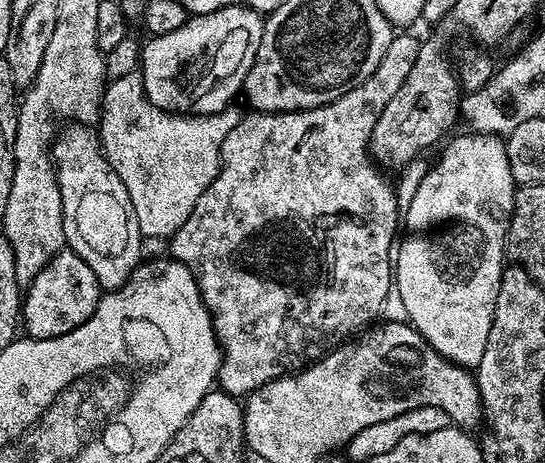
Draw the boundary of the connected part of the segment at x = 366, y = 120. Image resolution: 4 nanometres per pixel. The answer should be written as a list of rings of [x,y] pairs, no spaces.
[[[400,31],[393,36],[390,47],[386,47],[386,55],[382,55],[382,63],[374,67],[374,75],[370,75],[370,79],[330,103],[313,109],[296,109],[292,113],[245,112],[238,127],[234,127],[234,131],[230,131],[222,143],[220,174],[212,180],[210,187],[206,187],[206,191],[202,191],[186,223],[182,223],[182,227],[178,227],[176,234],[170,238],[171,256],[185,265],[200,284],[204,306],[208,308],[216,337],[220,340],[222,356],[218,385],[231,397],[247,398],[258,387],[311,365],[337,345],[343,345],[353,335],[371,326],[380,317],[386,291],[394,287],[394,242],[397,240],[396,225],[398,229],[402,221],[402,210],[396,203],[395,188],[390,181],[388,185],[387,179],[383,177],[385,174],[370,156],[368,140],[374,131],[376,116],[380,114],[382,107],[386,107],[386,103],[390,103],[391,97],[398,92],[398,87],[406,83],[406,75],[410,72],[410,67],[414,67],[414,59],[418,59],[421,38],[411,37],[408,33],[411,32]]]

